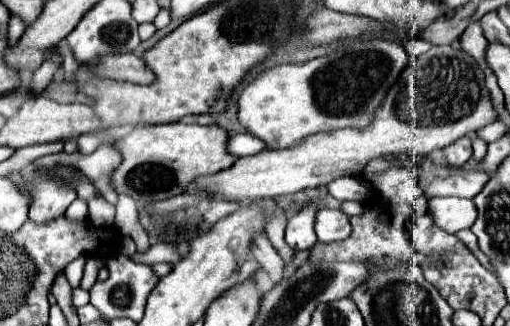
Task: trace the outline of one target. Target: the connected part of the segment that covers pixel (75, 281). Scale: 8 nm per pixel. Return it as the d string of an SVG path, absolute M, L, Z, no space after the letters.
M80 256L79 258L69 263L69 265L67 265L67 267L64 270L64 274L73 289L78 288L80 285L86 258L87 257Z

